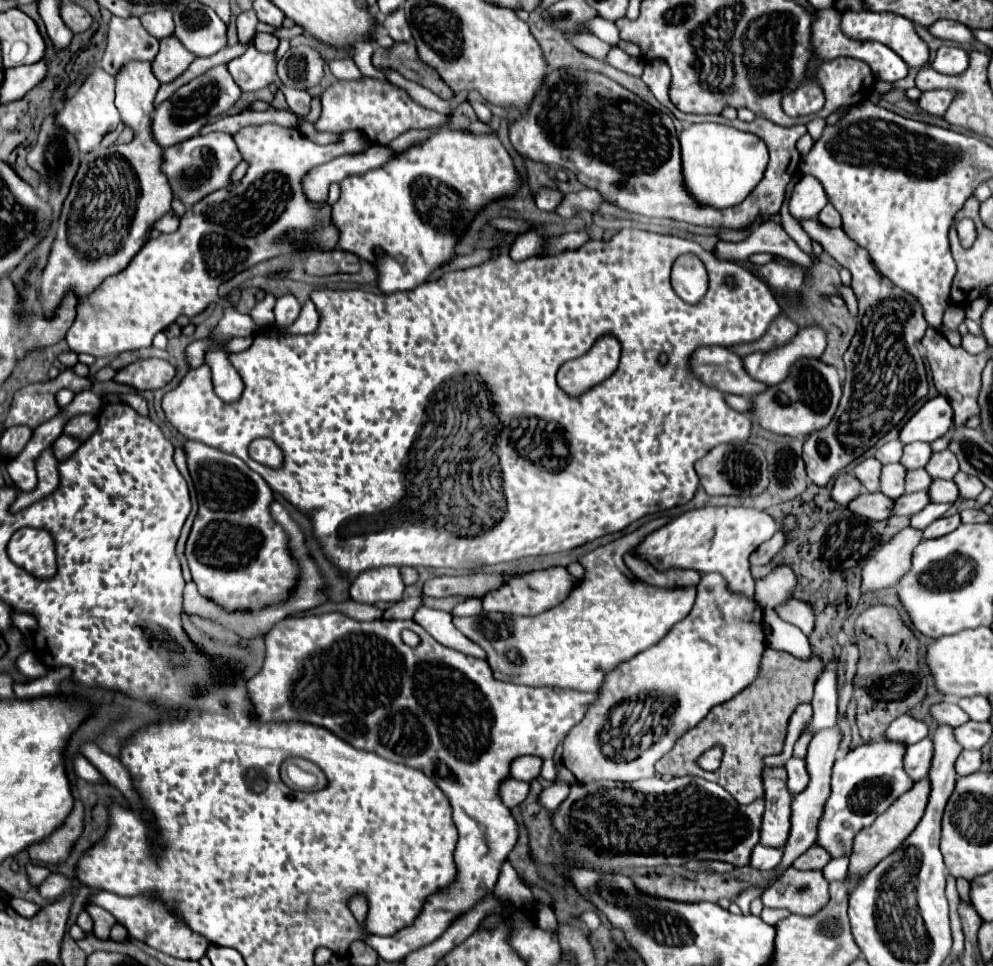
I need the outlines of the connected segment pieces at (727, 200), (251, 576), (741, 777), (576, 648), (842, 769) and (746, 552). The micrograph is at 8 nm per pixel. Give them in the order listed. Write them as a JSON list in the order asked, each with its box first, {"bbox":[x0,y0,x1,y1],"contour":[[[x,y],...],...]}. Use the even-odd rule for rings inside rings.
[{"bbox":[679,123,769,209],"contour":[[[695,123],[681,131],[679,141],[681,141],[683,177],[687,181],[687,189],[695,193],[695,199],[699,203],[717,209],[741,203],[761,181],[769,161],[767,145],[763,143],[763,139],[729,125]]]},{"bbox":[183,439,299,611],"contour":[[[191,439],[183,447],[199,503],[185,557],[199,593],[225,611],[259,611],[285,603],[299,583],[299,563],[289,551],[287,533],[269,513],[271,487],[231,453]]]},{"bbox":[657,649,823,805],"contour":[[[767,649],[763,655],[763,673],[757,677],[757,681],[743,689],[743,693],[735,697],[735,701],[727,701],[727,705],[717,705],[715,709],[711,709],[711,713],[699,725],[695,725],[695,729],[691,729],[691,733],[683,735],[675,743],[675,747],[657,761],[657,773],[671,777],[703,777],[707,781],[719,783],[743,805],[763,799],[763,771],[767,767],[763,759],[767,755],[779,755],[783,751],[787,721],[797,705],[811,703],[813,685],[821,671],[823,663],[817,653],[811,653],[807,661],[801,661],[785,651]],[[711,747],[723,749],[721,767],[713,773],[703,771],[697,765],[697,759]]]},{"bbox":[453,521,697,691],"contour":[[[653,521],[637,531],[607,543],[579,563],[587,569],[567,601],[529,617],[513,617],[509,637],[505,639],[505,613],[483,613],[477,617],[453,617],[453,625],[473,643],[487,651],[489,667],[495,679],[531,685],[531,687],[569,687],[579,691],[599,691],[605,675],[619,663],[659,643],[669,629],[689,615],[697,589],[663,589],[639,581],[623,565],[623,543],[641,541],[645,533],[657,529]]]},{"bbox":[817,739,913,859],"contour":[[[883,739],[877,743],[859,745],[851,749],[845,757],[835,761],[831,797],[825,803],[817,837],[817,843],[829,849],[833,859],[849,855],[853,837],[863,827],[869,827],[877,819],[877,815],[881,815],[897,797],[913,787],[913,779],[903,769],[905,749],[907,747],[901,741]]]},{"bbox":[639,507,777,599],"contour":[[[703,507],[693,509],[671,523],[659,527],[647,535],[639,547],[639,557],[651,561],[657,569],[665,571],[669,567],[695,569],[699,573],[721,573],[731,589],[745,593],[753,599],[755,581],[749,571],[749,555],[777,531],[777,523],[771,515],[747,507]]]}]

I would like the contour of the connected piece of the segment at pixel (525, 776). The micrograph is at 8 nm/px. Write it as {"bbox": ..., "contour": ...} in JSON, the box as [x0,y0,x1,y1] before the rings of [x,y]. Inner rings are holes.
{"bbox":[511,757,543,783],"contour":[[[519,757],[511,765],[511,775],[513,775],[513,779],[529,783],[529,781],[533,781],[533,779],[539,777],[541,763],[543,761],[539,757]]]}

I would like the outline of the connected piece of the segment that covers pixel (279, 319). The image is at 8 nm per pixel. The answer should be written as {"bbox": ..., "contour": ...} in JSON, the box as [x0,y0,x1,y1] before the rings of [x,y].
{"bbox":[275,294,301,327],"contour":[[[291,294],[277,298],[275,304],[275,323],[279,327],[291,325],[299,315],[301,306]]]}

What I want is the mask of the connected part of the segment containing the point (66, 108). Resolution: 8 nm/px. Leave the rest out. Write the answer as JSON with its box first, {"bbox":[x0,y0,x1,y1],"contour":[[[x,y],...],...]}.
{"bbox":[57,67,121,153],"contour":[[[99,67],[99,69],[95,69],[95,71],[85,79],[85,83],[79,87],[79,91],[77,91],[73,97],[69,97],[69,99],[65,101],[65,105],[63,105],[63,109],[57,113],[57,125],[65,127],[65,129],[77,139],[79,149],[81,149],[83,153],[93,151],[93,149],[101,143],[101,139],[103,139],[109,131],[113,131],[113,129],[119,125],[119,121],[121,121],[121,119],[119,119],[119,111],[117,111],[117,107],[115,107],[115,103],[113,103],[113,99],[115,99],[113,89],[115,89],[113,77]]]}

